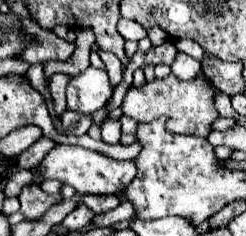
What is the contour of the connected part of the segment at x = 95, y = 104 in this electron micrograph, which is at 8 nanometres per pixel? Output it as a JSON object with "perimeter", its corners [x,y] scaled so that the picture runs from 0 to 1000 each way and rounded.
{"perimeter":[[[358,288],[317,322],[285,331],[268,373],[276,458],[333,483],[407,466],[455,415],[463,364],[447,356],[431,288]]]}

